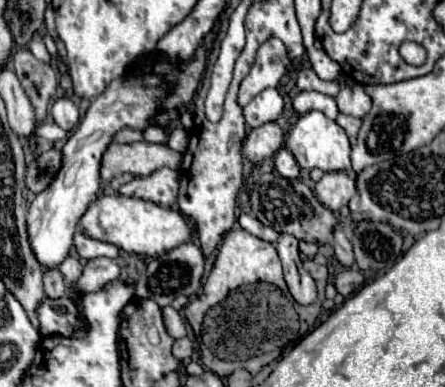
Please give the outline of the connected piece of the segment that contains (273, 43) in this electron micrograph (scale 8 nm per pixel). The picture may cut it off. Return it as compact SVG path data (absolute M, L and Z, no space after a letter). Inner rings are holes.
M272 37L268 39L260 49L256 63L248 77L242 81L240 91L238 91L238 105L244 107L248 105L260 91L268 87L278 87L280 77L288 69L290 59L286 55L286 47L280 39Z

